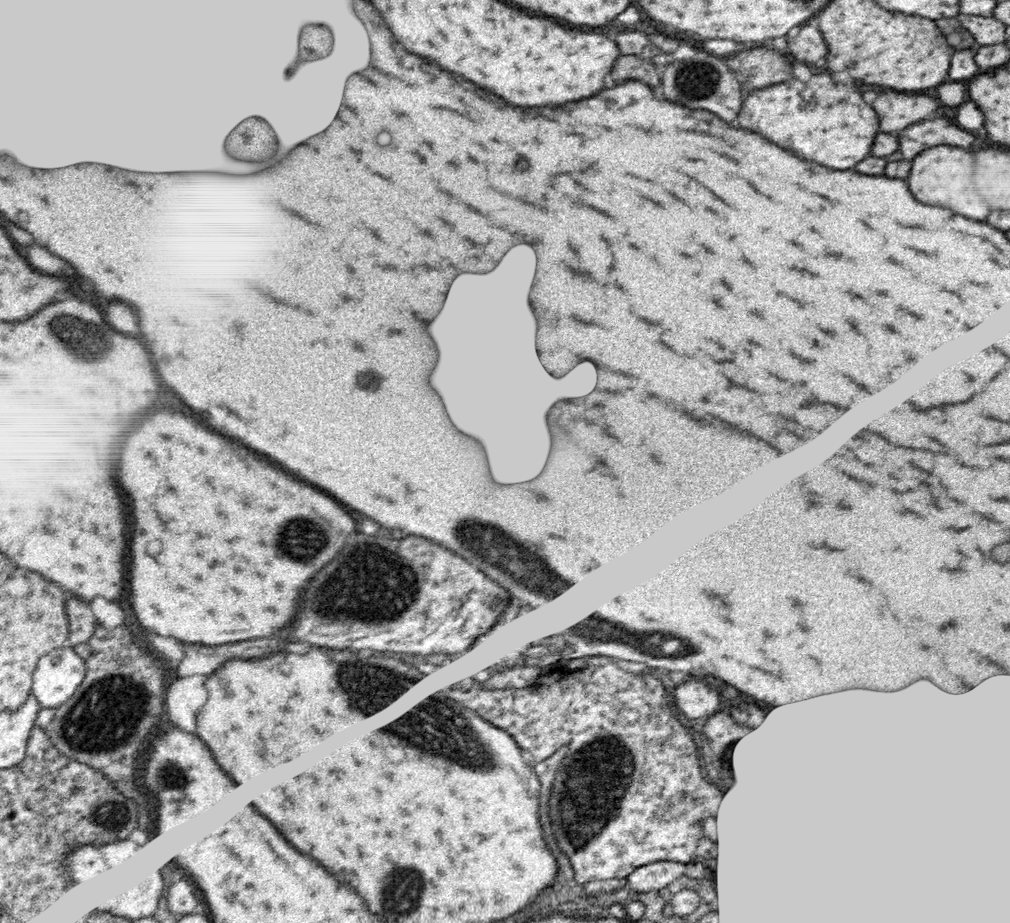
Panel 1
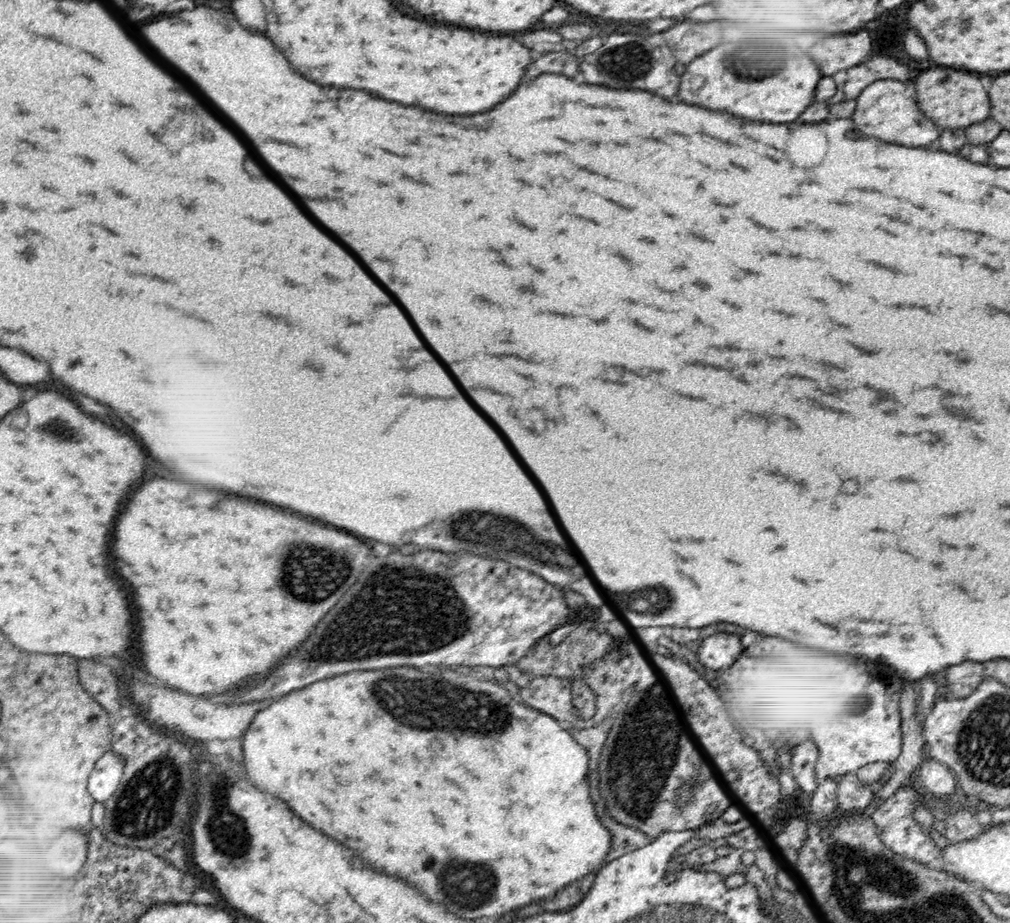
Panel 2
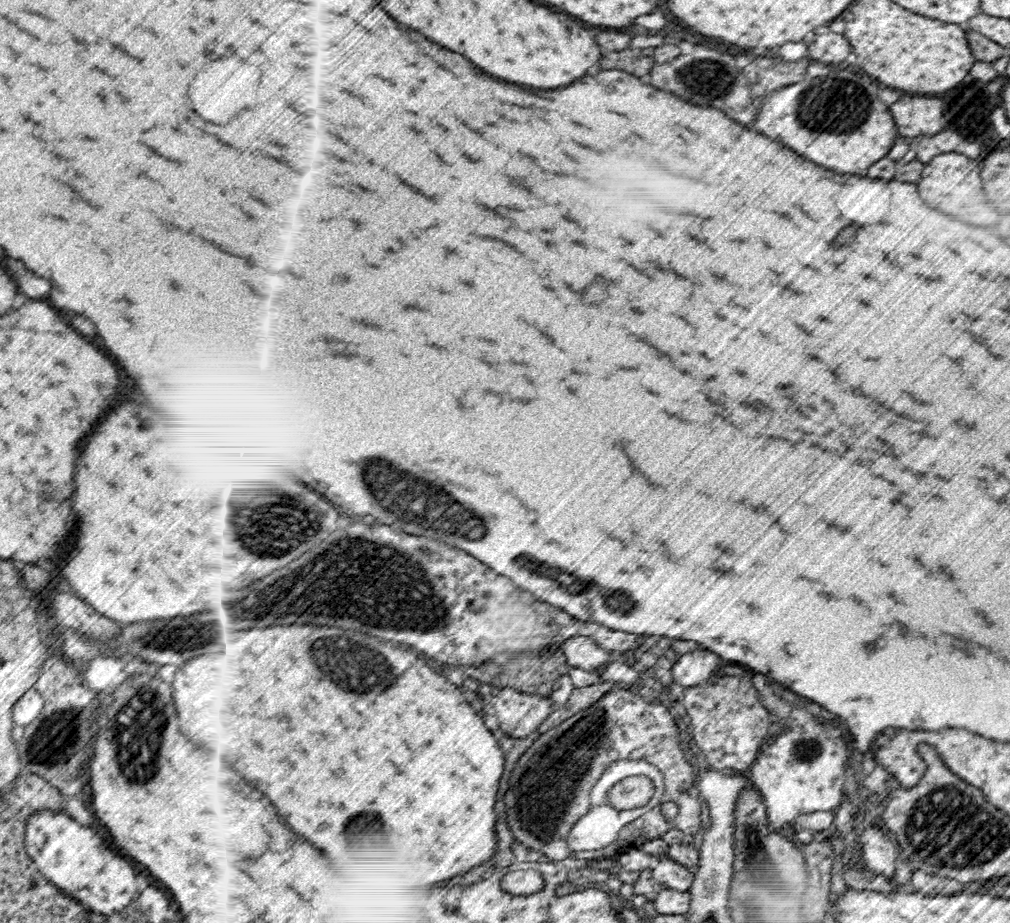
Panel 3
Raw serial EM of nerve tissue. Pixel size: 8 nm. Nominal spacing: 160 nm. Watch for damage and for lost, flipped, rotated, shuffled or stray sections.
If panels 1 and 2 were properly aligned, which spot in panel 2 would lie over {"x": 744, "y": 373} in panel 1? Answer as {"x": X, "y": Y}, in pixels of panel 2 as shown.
{"x": 723, "y": 342}

